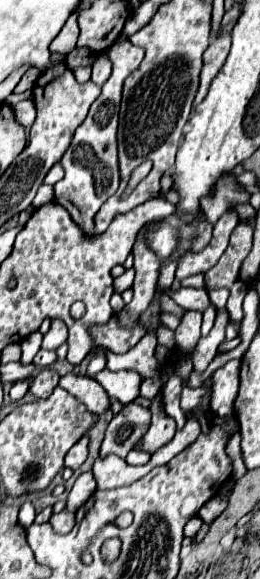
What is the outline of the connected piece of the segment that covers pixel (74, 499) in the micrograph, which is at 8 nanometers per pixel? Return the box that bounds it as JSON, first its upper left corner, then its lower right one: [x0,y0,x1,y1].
[67,477,96,509]

